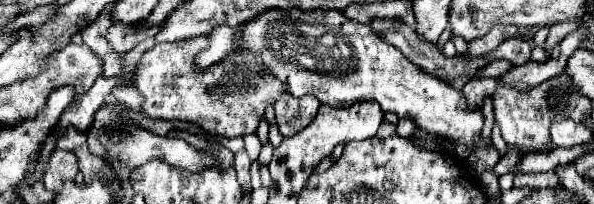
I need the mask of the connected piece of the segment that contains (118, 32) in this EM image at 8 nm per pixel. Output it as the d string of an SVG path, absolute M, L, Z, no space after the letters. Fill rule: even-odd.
M113 21L107 31L107 41L113 51L127 53L127 51L135 49L135 45L139 45L145 37L155 37L155 33L159 33L159 29L161 29L161 25L145 27L143 21L137 25L123 25L119 21Z

